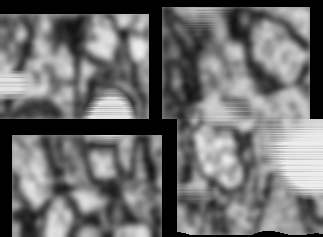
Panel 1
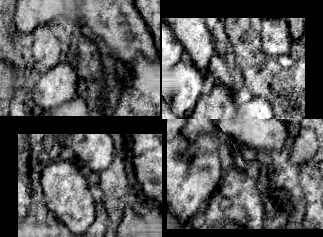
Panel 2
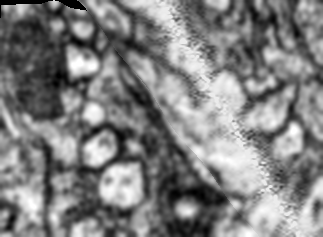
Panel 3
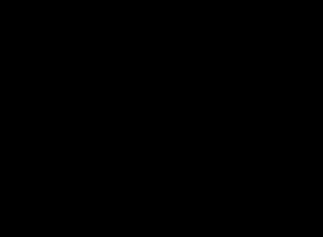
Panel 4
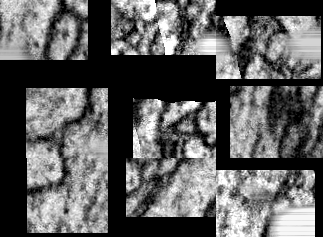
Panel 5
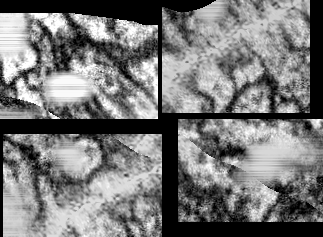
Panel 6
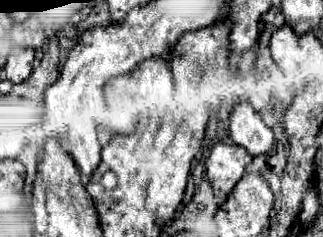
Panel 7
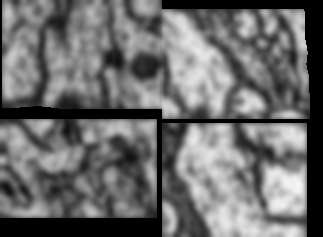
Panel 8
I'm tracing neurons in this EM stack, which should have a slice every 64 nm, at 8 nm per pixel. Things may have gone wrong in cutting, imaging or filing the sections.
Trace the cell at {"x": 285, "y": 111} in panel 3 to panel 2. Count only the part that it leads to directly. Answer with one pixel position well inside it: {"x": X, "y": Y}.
{"x": 216, "y": 110}

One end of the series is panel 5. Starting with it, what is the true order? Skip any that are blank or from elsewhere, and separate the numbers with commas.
5, 8, 7, 1, 2, 6, 3

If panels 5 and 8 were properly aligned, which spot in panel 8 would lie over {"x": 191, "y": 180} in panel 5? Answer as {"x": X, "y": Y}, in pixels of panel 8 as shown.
{"x": 180, "y": 34}

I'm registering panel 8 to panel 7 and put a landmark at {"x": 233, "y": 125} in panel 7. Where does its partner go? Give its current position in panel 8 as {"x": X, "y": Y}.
{"x": 174, "y": 215}

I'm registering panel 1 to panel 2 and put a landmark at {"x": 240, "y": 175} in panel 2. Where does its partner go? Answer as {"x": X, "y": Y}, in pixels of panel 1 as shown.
{"x": 51, "y": 51}

